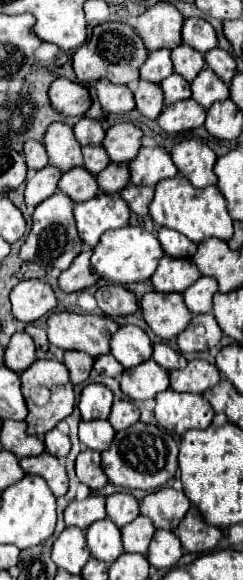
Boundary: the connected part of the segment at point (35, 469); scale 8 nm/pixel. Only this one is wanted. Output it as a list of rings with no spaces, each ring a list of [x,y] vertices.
[[[41,453],[37,457],[25,457],[25,459],[21,459],[21,467],[29,475],[43,477],[55,497],[67,493],[69,479],[65,473],[65,465],[61,465],[61,461],[57,457],[53,457],[49,453]]]

